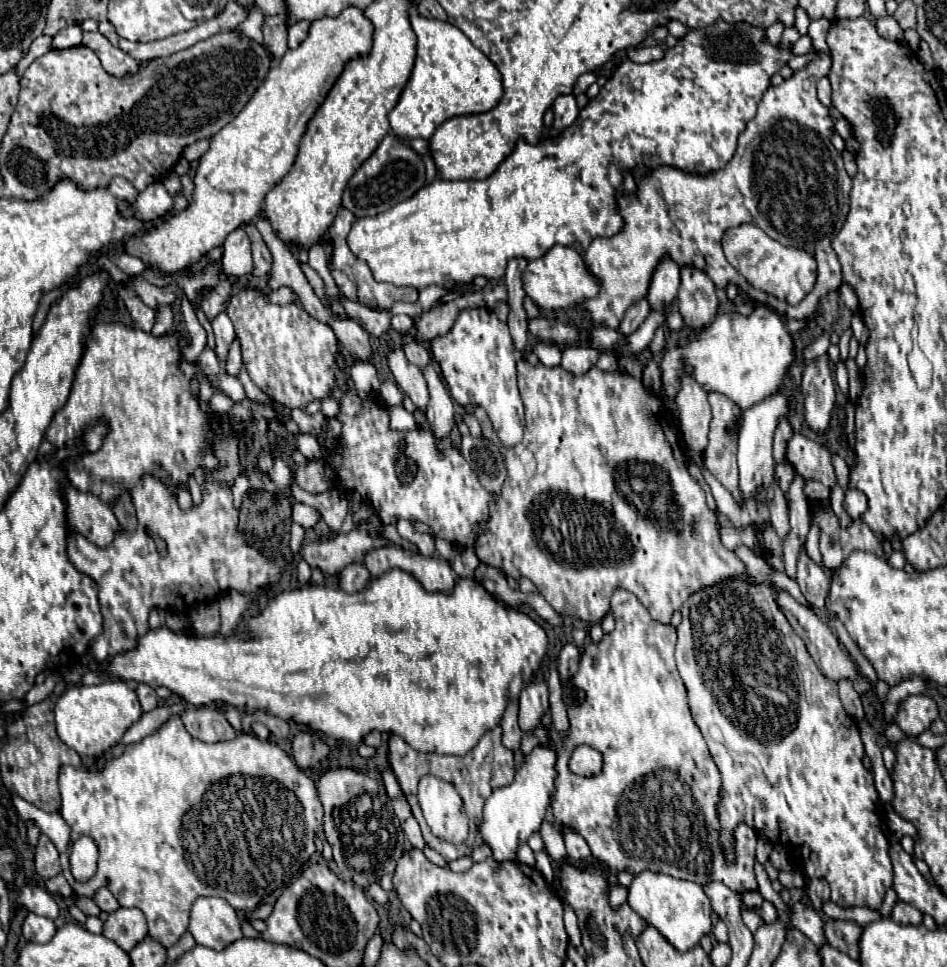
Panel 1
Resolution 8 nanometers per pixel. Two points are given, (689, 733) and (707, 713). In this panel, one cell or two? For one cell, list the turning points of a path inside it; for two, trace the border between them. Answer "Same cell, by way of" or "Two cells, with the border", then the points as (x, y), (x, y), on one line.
Two cells, with the border (677, 640), (675, 659), (679, 675), (683, 679), (687, 690), (689, 709), (721, 774), (721, 804), (719, 807)

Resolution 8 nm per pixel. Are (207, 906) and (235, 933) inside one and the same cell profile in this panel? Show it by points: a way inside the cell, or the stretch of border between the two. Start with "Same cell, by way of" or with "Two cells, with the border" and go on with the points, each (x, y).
Same cell, by way of (212, 924), (234, 934)

